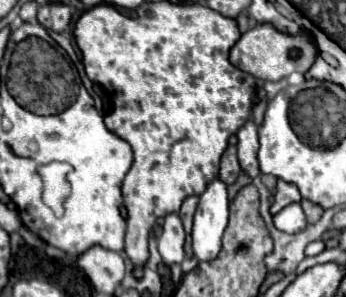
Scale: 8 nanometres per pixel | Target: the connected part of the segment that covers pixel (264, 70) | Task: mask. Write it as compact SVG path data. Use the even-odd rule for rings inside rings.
M258 23L250 31L246 31L238 43L230 49L230 63L238 69L254 75L262 81L280 81L282 78L294 78L294 85L306 83L305 74L316 59L318 48L312 35L307 30L300 29L298 33L282 33L274 25ZM297 49L301 52L298 59L290 59L290 51Z

